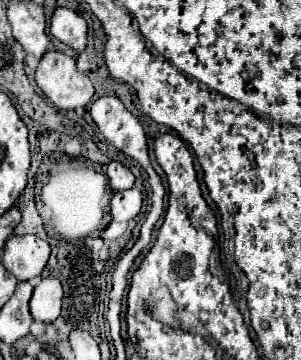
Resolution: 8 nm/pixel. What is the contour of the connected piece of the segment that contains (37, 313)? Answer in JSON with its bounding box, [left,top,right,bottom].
[31,277,63,321]

